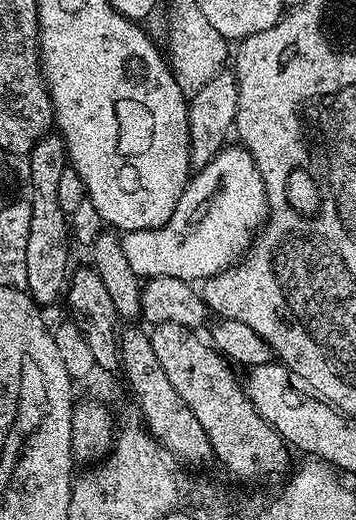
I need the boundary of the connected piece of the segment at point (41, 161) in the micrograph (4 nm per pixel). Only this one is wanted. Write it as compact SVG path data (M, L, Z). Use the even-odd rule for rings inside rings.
M51 132L30 151L28 163L28 217L29 232L26 254L26 291L35 304L41 308L61 299L68 284L68 242L70 244L70 222L68 214L62 211L57 197L57 183L63 170L68 167L65 144L61 136Z

